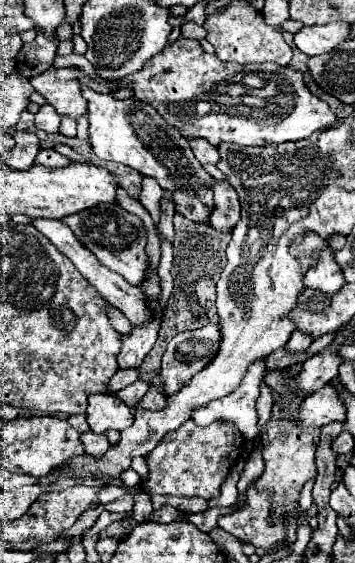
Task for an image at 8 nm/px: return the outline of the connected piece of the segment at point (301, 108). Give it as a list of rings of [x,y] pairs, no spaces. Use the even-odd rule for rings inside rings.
[[[177,38],[149,58],[141,70],[115,82],[95,82],[79,68],[49,68],[47,74],[31,78],[29,82],[59,116],[69,116],[73,120],[87,112],[81,86],[89,86],[103,94],[129,86],[137,100],[151,104],[183,138],[205,138],[213,146],[219,142],[235,142],[239,146],[297,142],[337,122],[329,104],[309,92],[297,68],[223,62],[215,54],[207,54],[199,40],[193,38]]]

